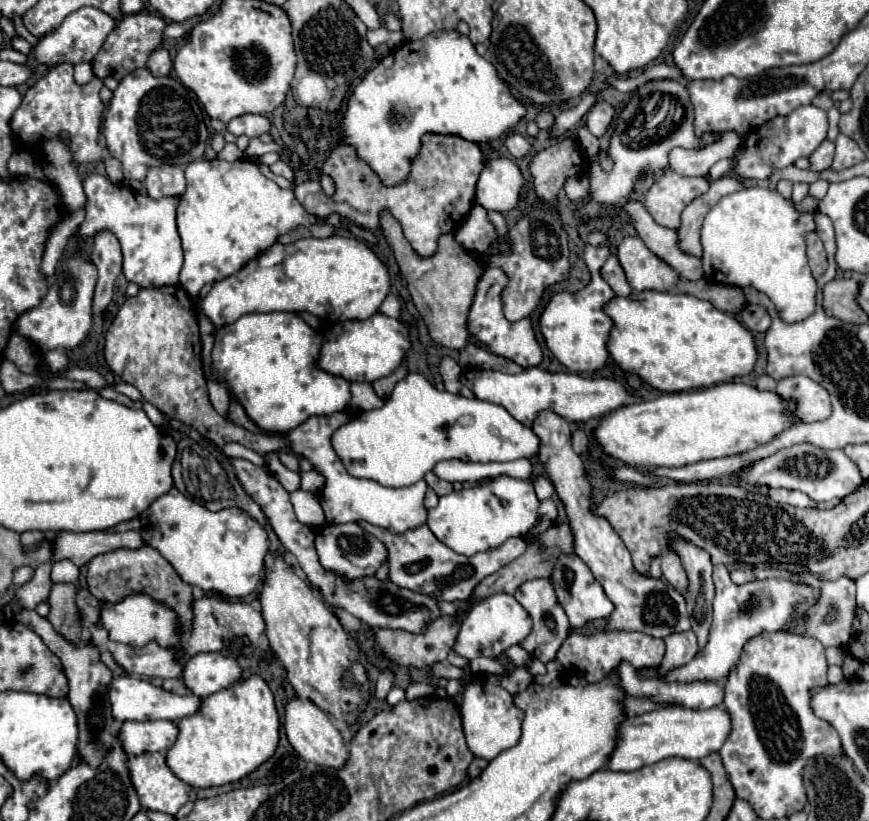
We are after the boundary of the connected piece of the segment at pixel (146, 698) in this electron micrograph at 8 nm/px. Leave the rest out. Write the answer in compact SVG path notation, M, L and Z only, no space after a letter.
M115 677L109 691L113 717L117 721L149 721L149 719L169 719L179 721L187 715L195 715L201 711L203 699L187 693L187 695L175 695L171 691L165 691L163 687L155 687L153 683L139 679L139 677Z

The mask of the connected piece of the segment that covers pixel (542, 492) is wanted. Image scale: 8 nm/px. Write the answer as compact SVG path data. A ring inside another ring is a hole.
M539 475L539 477L533 481L533 485L535 485L535 493L537 493L537 499L539 499L539 501L551 497L553 491L555 491L553 483L551 483L545 475Z

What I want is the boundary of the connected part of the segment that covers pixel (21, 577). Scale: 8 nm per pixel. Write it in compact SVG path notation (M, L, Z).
M19 567L19 569L15 569L13 571L13 583L15 583L15 587L21 587L23 583L27 583L31 579L31 575L33 575L31 567Z

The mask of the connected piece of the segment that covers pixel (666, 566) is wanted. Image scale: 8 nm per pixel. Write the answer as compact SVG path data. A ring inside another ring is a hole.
M665 551L661 555L661 571L663 571L663 577L681 593L687 591L687 575L685 575L685 569L681 567L681 561L679 557L673 553L673 551Z

